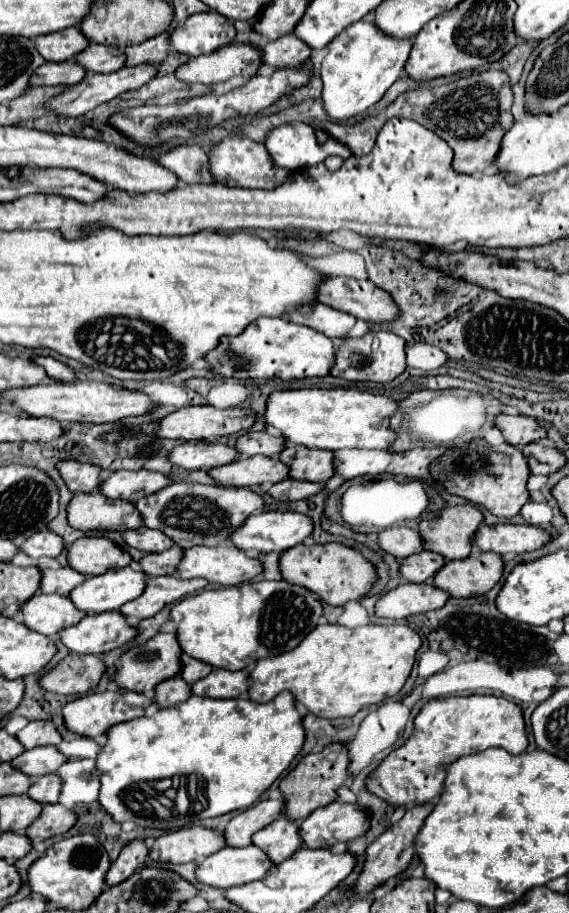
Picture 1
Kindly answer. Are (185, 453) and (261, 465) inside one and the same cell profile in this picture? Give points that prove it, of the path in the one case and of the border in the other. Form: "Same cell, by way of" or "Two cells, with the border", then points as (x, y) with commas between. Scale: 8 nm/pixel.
Two cells, with the border (208, 471), (212, 468), (215, 468), (216, 466), (229, 464), (230, 462), (237, 460), (239, 457)

